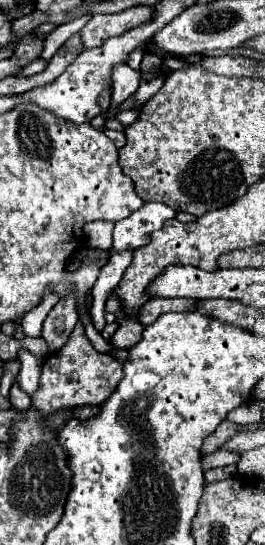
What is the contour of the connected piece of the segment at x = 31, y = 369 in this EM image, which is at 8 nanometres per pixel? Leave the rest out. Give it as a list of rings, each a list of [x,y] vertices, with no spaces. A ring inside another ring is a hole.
[[[22,347],[18,351],[18,357],[20,361],[20,373],[16,377],[16,381],[20,383],[20,387],[26,391],[26,393],[34,393],[38,389],[38,381],[40,381],[40,371],[42,371],[42,361],[38,361],[26,347]]]

